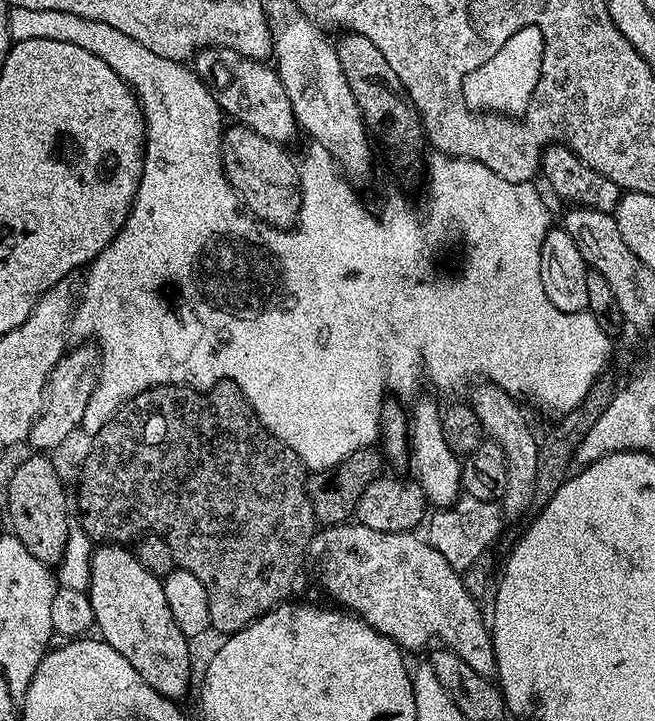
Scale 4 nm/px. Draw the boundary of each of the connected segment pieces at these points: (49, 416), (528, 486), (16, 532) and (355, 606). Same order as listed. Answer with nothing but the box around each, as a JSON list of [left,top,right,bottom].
[[27,342,100,450],[470,383,538,520],[4,454,70,566],[314,522,496,677]]

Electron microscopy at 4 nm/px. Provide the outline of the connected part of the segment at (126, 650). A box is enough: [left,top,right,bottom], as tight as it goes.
[87,543,192,701]

